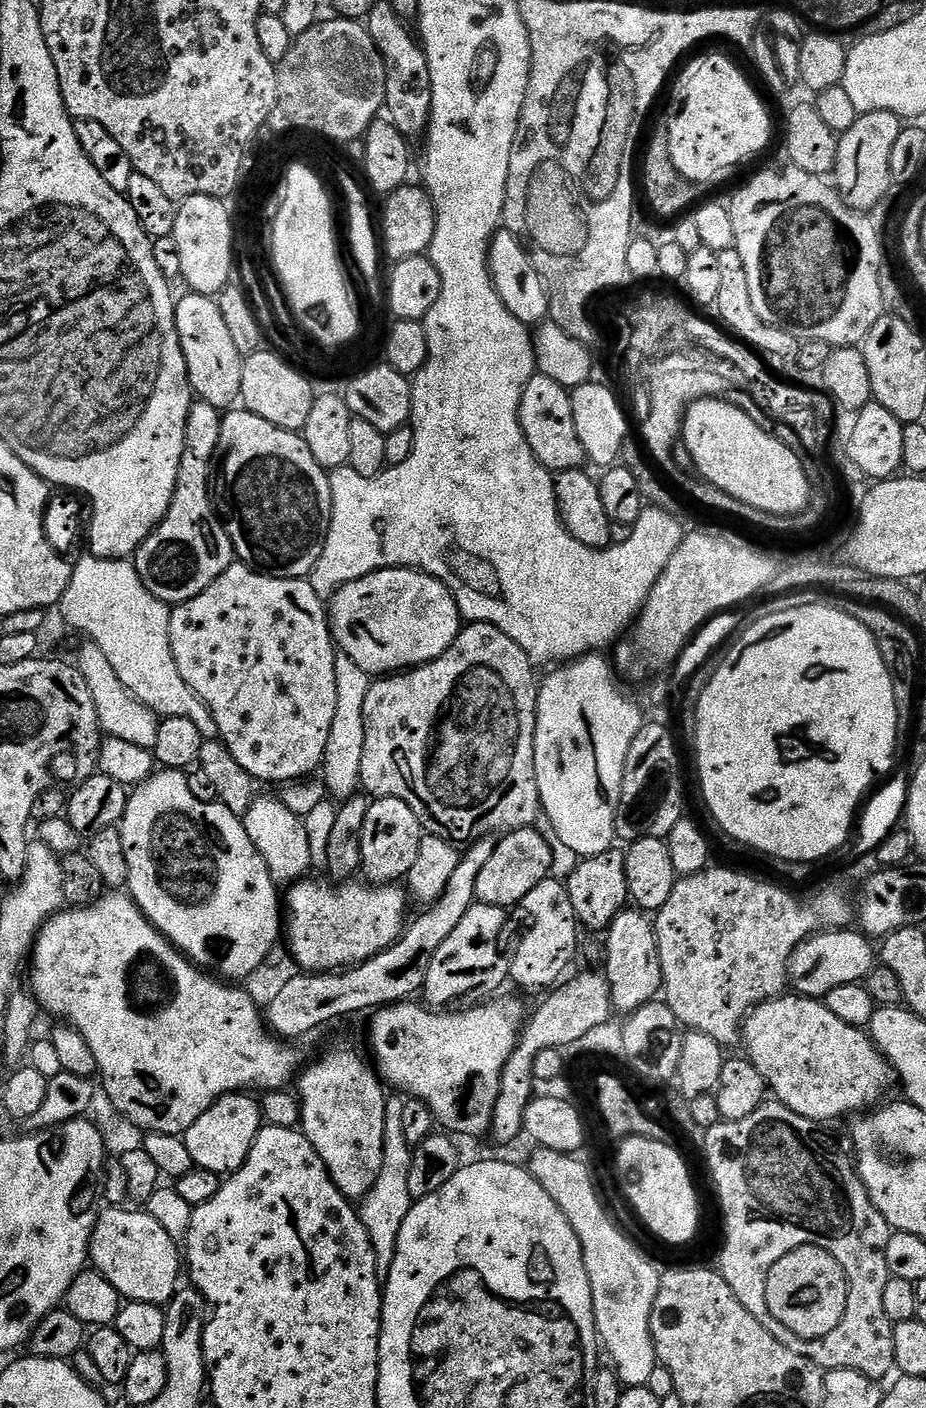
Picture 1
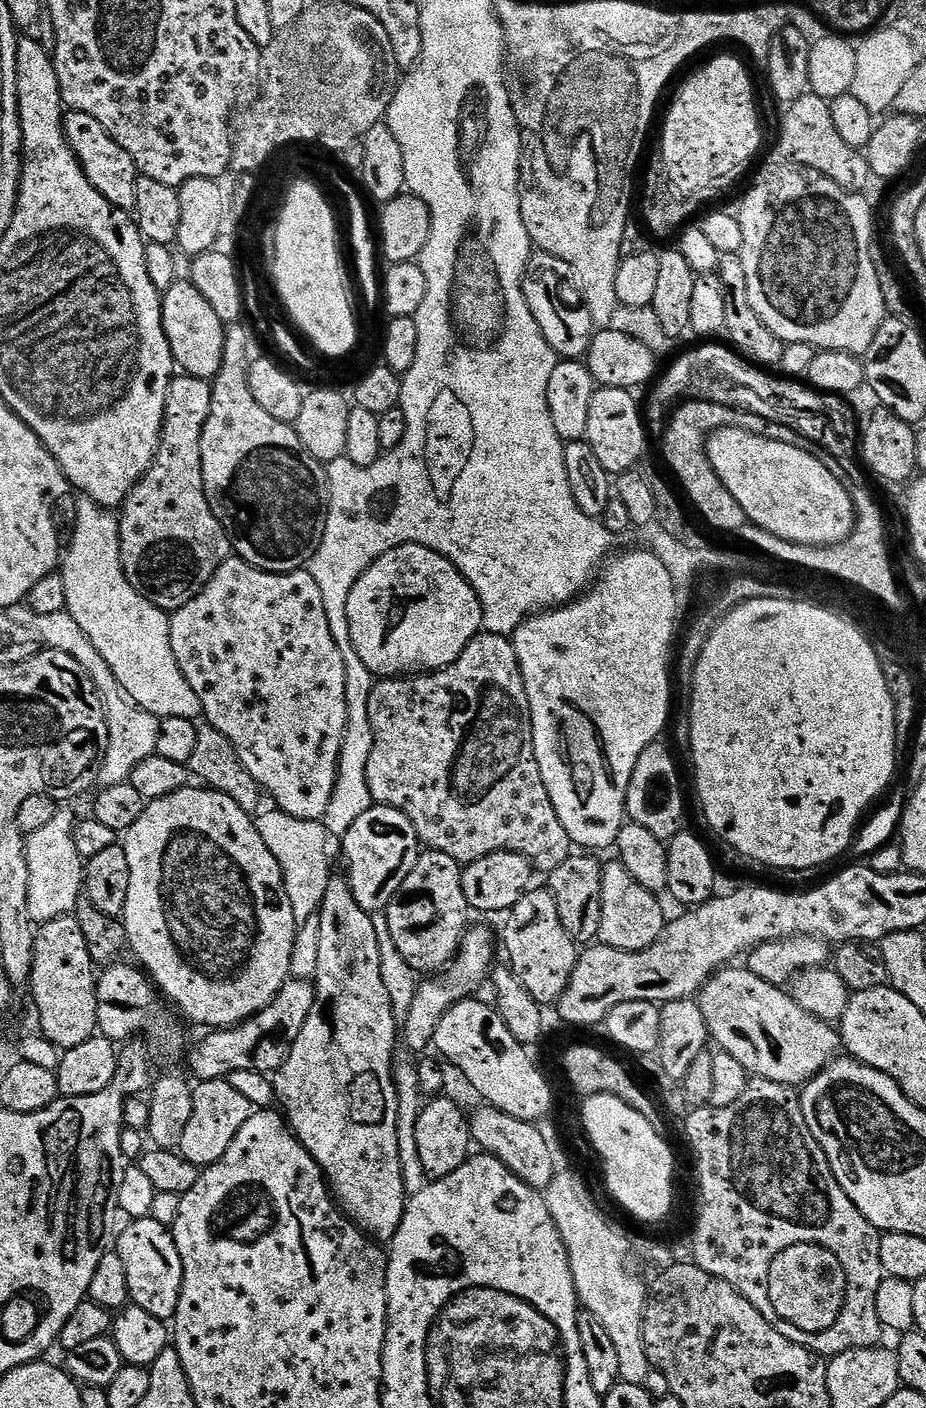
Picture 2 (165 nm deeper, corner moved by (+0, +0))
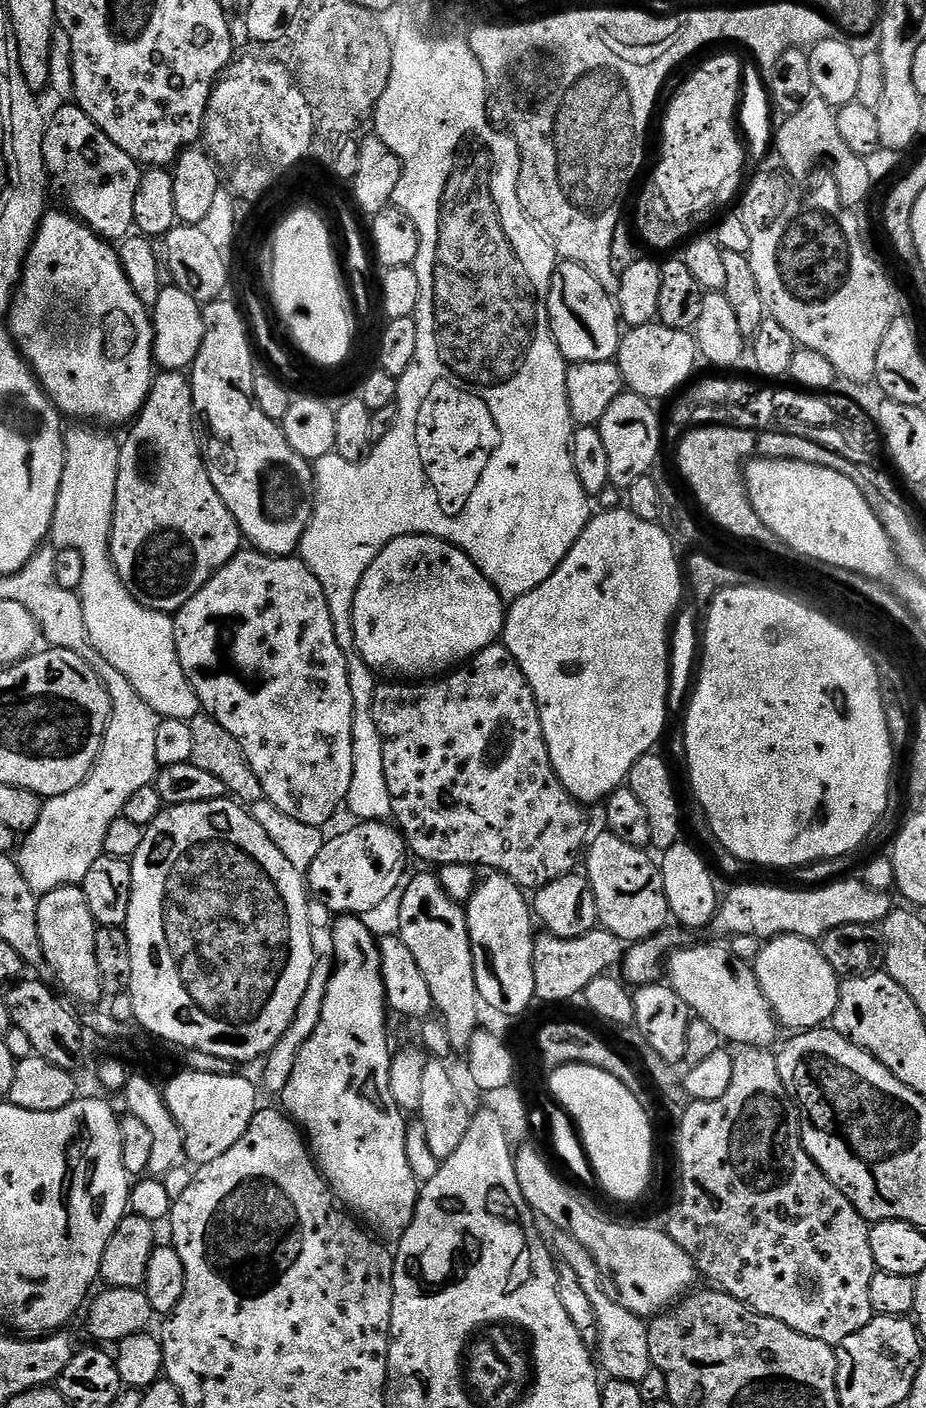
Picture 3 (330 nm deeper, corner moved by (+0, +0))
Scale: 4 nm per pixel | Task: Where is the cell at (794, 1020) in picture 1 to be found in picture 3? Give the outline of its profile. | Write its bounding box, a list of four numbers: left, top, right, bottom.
[666,944,778,1048]

